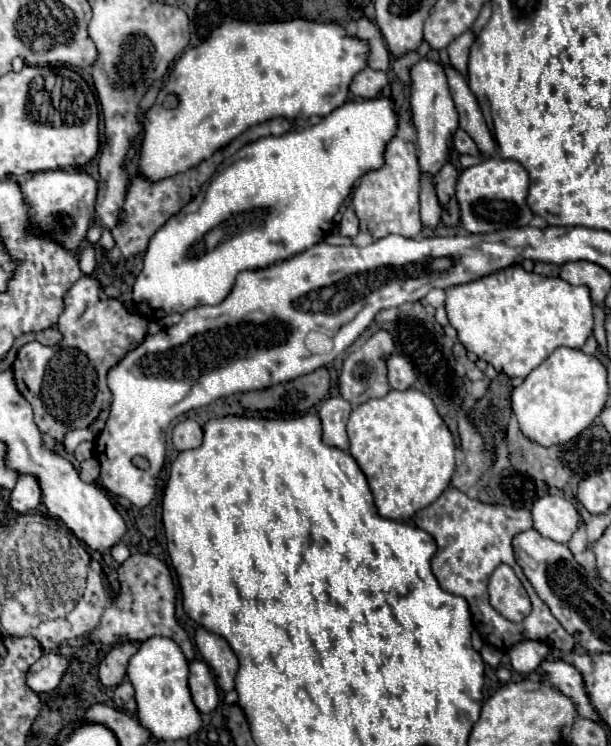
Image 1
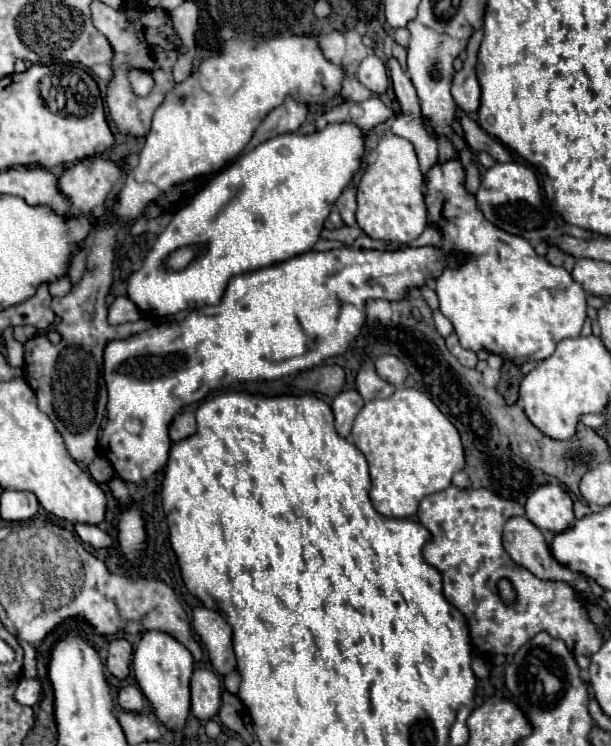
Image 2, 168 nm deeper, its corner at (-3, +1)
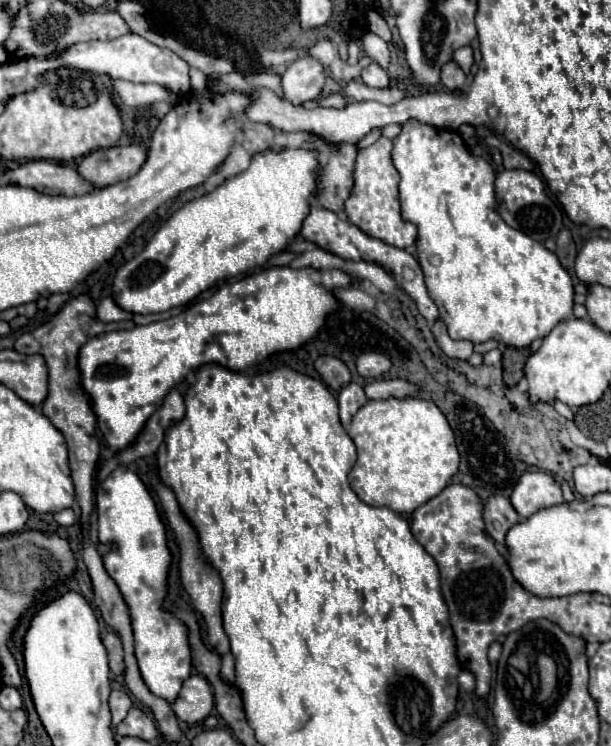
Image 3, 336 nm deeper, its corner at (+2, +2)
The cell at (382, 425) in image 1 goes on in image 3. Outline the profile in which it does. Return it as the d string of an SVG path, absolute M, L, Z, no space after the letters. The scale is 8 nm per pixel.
M420 398L368 400L348 428L358 448L358 460L348 480L356 496L370 506L386 506L398 514L412 514L418 506L438 496L458 472L454 432L434 402Z

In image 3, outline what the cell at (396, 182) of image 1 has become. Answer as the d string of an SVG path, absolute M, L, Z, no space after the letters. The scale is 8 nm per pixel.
M380 138L372 146L358 150L356 164L354 164L354 176L352 176L354 188L350 192L350 198L344 202L344 212L348 216L348 222L358 226L368 236L406 250L414 246L418 230L414 224L402 220L400 216L400 202L398 202L400 174L392 164L390 152L392 152L392 140L388 138Z

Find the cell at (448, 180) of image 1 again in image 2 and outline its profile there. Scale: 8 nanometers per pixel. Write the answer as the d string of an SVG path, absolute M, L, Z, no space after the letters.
M439 137L439 163L447 163L451 159L457 159L457 151L447 137Z

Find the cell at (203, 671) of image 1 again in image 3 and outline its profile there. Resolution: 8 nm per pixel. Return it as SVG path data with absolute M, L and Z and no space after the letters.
M190 676L178 694L178 698L172 702L174 714L188 724L204 720L214 706L214 696L210 690L210 684L204 676Z

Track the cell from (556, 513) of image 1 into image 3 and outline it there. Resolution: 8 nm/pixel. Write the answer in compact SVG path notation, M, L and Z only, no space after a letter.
M524 472L512 490L510 502L516 508L518 516L528 518L540 508L562 504L564 498L554 476L546 472Z

